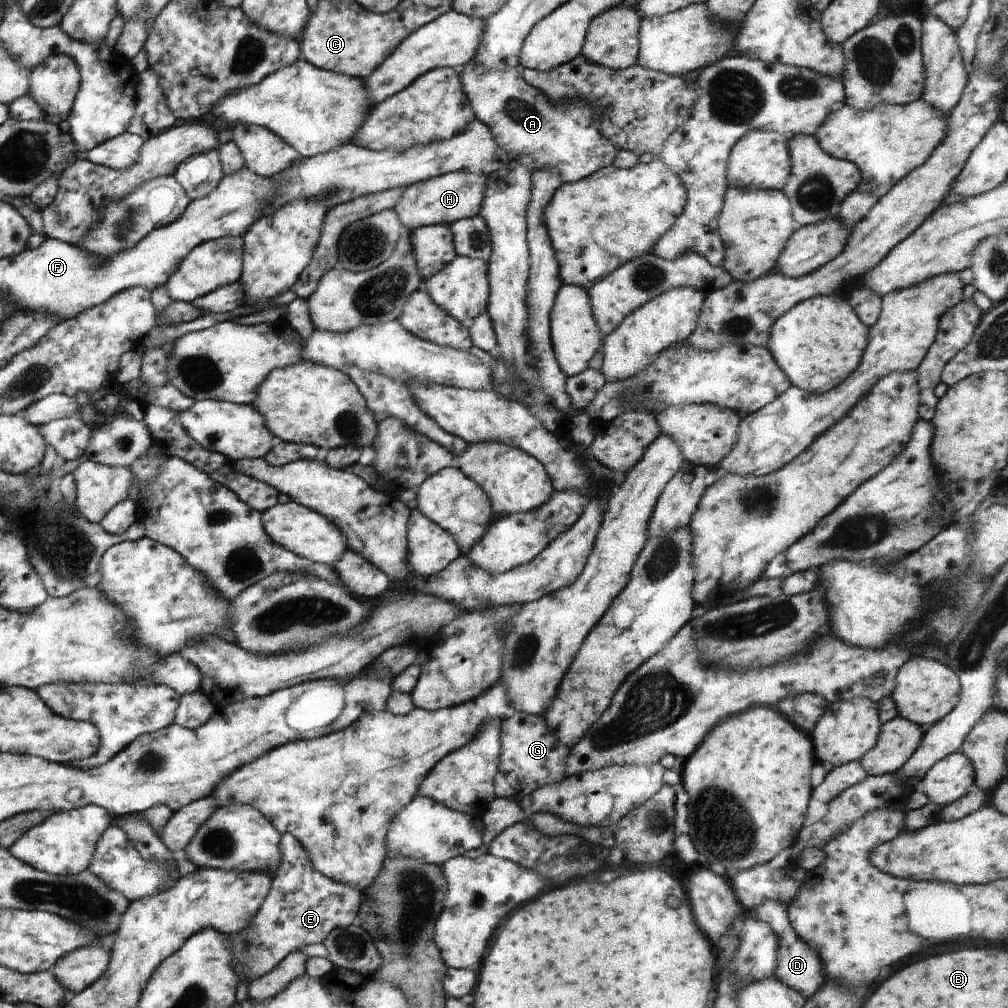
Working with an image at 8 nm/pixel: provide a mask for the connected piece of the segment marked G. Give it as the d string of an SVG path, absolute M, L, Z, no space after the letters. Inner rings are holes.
M516 711L510 718L501 721L500 742L498 776L495 781L497 795L510 797L518 802L537 788L560 782L565 777L565 760L570 748L560 744L556 735L548 730L547 722L542 715L529 715L522 711Z

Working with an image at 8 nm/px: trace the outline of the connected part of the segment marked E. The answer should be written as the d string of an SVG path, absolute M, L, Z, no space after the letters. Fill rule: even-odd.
M284 832L281 836L281 864L274 871L275 878L271 884L271 890L256 914L253 922L240 934L230 935L233 944L233 967L241 976L248 976L249 981L270 972L278 966L283 958L301 946L321 943L326 935L336 927L344 928L357 923L357 912L360 906L361 892L350 885L336 882L323 874L320 874L310 862L308 853L302 843L295 836Z

